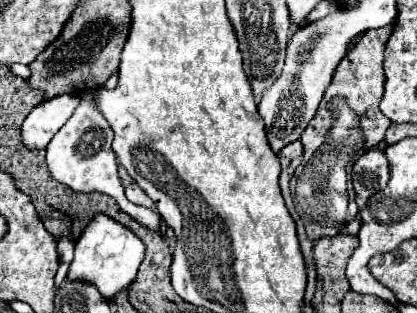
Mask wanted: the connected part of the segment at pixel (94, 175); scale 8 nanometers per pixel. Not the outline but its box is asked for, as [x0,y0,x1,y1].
[47,92,161,232]

